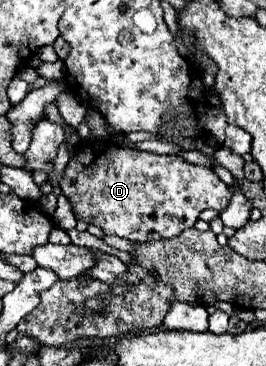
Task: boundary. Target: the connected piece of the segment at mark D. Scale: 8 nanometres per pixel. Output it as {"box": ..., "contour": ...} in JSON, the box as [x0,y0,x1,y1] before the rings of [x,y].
{"box":[58,138,232,244],"contour":[[[94,138],[94,144],[92,140],[80,142],[74,158],[68,162],[64,170],[64,176],[58,178],[58,186],[62,194],[68,198],[68,202],[72,204],[72,212],[78,220],[102,228],[104,234],[114,234],[138,244],[174,238],[182,230],[192,228],[202,210],[210,208],[220,214],[232,198],[232,188],[228,188],[214,174],[212,168],[188,164],[180,156],[160,156],[160,154],[142,152],[134,148],[122,148],[122,146],[118,148],[118,144],[110,138],[102,138],[102,140]]]}

